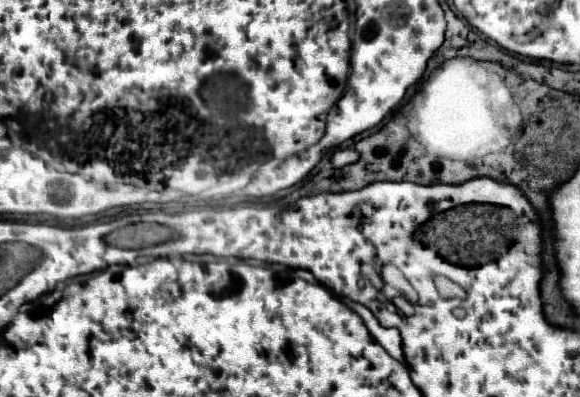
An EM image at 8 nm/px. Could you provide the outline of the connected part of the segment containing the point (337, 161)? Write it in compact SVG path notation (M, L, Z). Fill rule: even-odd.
M343 149L343 151L335 151L331 161L335 167L345 167L345 165L351 165L351 163L357 163L361 157L355 149Z

